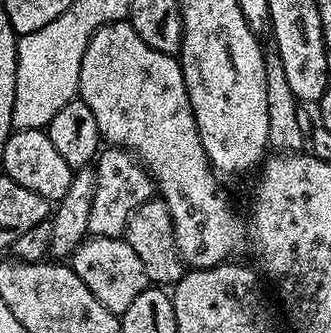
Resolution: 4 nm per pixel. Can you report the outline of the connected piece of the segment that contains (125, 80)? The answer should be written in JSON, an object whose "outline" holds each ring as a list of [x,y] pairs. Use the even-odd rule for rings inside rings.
{"outline":[[[126,21],[107,23],[96,30],[90,45],[86,45],[78,97],[90,105],[90,113],[94,113],[94,121],[98,121],[101,140],[113,147],[131,151],[151,175],[153,184],[158,188],[159,198],[164,200],[166,209],[170,209],[178,253],[185,264],[189,268],[199,269],[229,262],[235,256],[232,254],[247,241],[248,235],[244,232],[243,217],[220,192],[216,184],[217,176],[206,157],[206,149],[202,149],[179,58],[158,53],[158,49],[150,49],[150,45],[146,45],[146,41],[142,41],[142,37],[138,37],[138,33],[134,33]]]}

